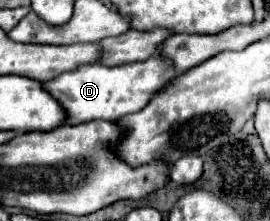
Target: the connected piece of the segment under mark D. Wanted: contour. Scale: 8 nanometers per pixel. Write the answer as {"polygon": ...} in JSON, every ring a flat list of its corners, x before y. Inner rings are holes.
{"polygon":[[154,56,142,62,130,62,112,68,100,64,78,66,68,74,60,74,60,78,42,82,42,86,60,102,60,106,64,106,64,110,68,110,68,124,74,126,92,120,116,120,126,114,138,112,148,104,152,94,168,84,174,76,176,70,172,68,170,60]]}

